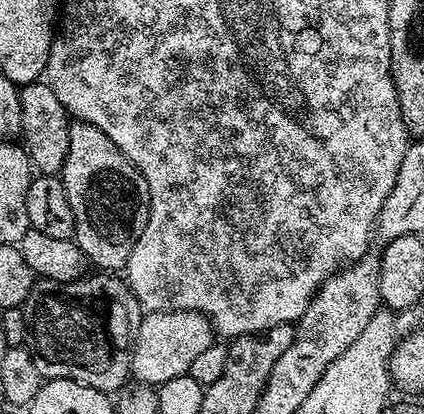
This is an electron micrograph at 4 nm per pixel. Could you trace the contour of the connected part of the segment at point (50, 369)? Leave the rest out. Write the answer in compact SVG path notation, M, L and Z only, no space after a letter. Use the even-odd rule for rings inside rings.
M84 275L79 278L77 281L44 281L42 279L36 280L31 287L31 294L27 297L25 304L22 306L23 316L27 319L27 331L29 334L29 348L31 354L33 355L33 363L37 363L37 371L45 379L73 379L74 381L80 381L85 383L89 387L94 389L99 389L102 393L111 395L116 391L123 388L124 385L128 384L129 374L125 372L125 367L131 367L131 365L125 365L123 360L126 357L118 357L117 354L112 355L111 357L101 357L101 335L97 335L97 323L95 323L95 317L85 317L89 315L87 313L87 303L93 301L95 297L101 295L101 289L107 289L108 291L115 291L115 288L118 287L119 281L118 276L115 275L99 275L103 277L91 277L92 275Z

